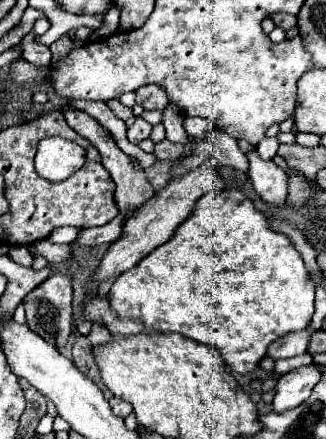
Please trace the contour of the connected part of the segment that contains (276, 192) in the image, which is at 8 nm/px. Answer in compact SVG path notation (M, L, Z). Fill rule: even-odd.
M255 150L247 152L249 180L255 192L271 206L281 206L287 198L287 174L273 160L263 160Z

